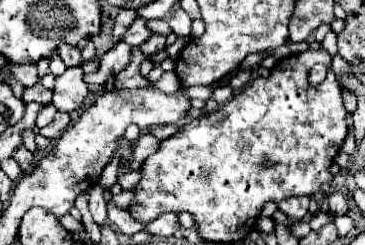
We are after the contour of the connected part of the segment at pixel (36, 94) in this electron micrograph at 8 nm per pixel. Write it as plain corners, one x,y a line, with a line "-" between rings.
37,82
35,86
25,88
23,92
23,100
25,102
51,102
51,90
47,90
41,82

